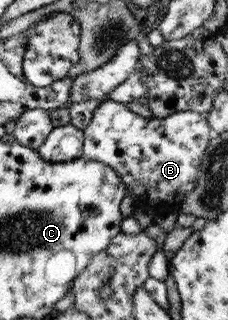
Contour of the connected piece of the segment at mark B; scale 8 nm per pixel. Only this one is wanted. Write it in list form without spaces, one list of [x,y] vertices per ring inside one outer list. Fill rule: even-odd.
[[[108,98],[94,108],[90,122],[81,131],[82,158],[104,163],[118,173],[134,201],[144,196],[144,202],[156,202],[162,212],[171,213],[178,212],[184,196],[194,187],[204,149],[212,137],[201,113],[182,111],[161,119],[144,118]]]

